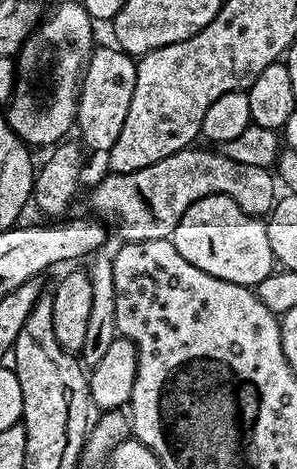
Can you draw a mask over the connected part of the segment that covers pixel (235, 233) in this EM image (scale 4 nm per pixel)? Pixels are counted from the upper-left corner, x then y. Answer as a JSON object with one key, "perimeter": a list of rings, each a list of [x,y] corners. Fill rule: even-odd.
{"perimeter":[[[208,195],[192,203],[192,207],[184,211],[172,240],[176,251],[180,251],[192,267],[200,267],[200,271],[208,271],[208,275],[228,283],[257,287],[276,269],[265,220],[240,211],[240,207],[224,195]]]}

